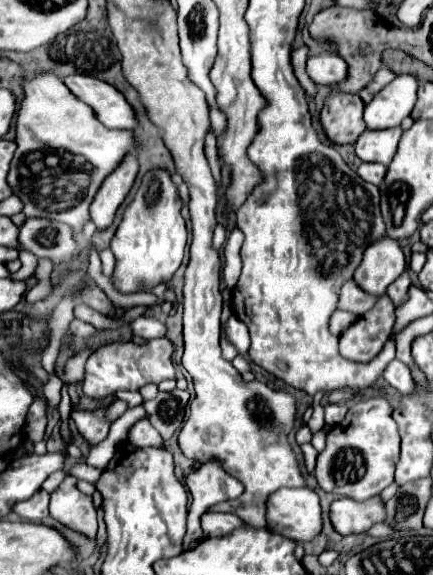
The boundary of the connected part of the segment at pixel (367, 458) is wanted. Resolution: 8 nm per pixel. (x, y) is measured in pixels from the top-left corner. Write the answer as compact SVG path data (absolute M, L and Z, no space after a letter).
M383 395L355 403L345 419L327 433L327 445L317 455L315 479L327 493L365 501L379 495L395 481L395 465L399 459L397 423L391 417L391 405Z

